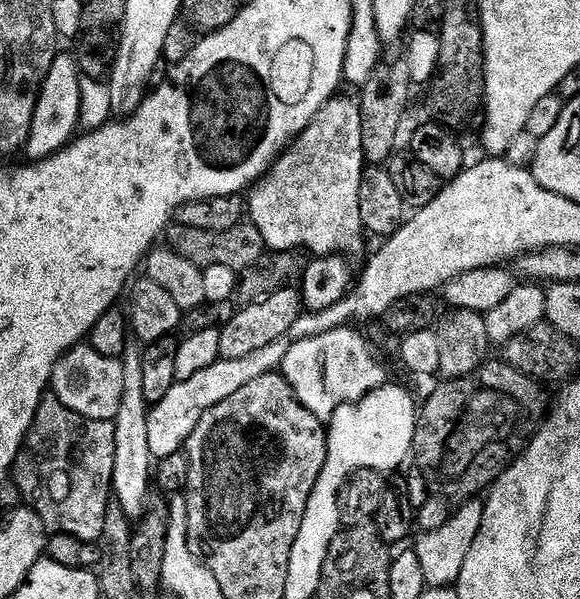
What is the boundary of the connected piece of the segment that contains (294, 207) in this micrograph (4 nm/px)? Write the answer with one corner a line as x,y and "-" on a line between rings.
335,95
330,98
330,102
318,112
312,119
312,123
308,123
306,130
296,138
296,140
283,152
282,156
271,165
270,170
265,177
261,178
249,190
248,193
248,217
254,226
260,231
260,235
264,239
267,250
277,251
280,249
297,249
305,251
310,255
351,255
362,245
362,235
364,236
364,226
361,219
361,201
364,194
363,174
367,169
367,162
364,151
363,132
361,131
362,111
357,100
349,101
343,95

